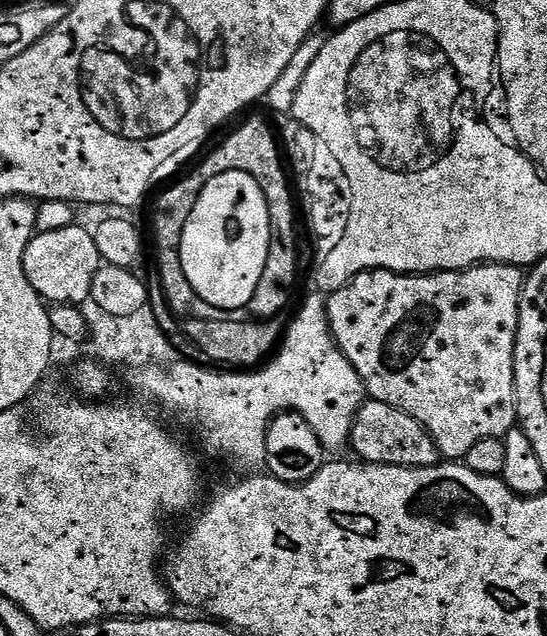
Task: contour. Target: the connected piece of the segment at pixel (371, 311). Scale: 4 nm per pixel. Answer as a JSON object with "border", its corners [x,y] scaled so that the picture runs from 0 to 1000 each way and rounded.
{"border":[[[887,414],[859,420],[856,426],[806,426],[784,432],[726,432],[718,426],[664,426],[629,448],[622,458],[603,459],[596,472],[598,503],[612,541],[653,580],[669,619],[704,637],[718,637],[748,656],[755,656],[792,687],[804,717],[817,725],[846,725],[861,706],[888,690],[918,692],[943,670],[941,649],[941,538],[949,516],[949,475],[956,465],[960,432],[947,420],[925,420],[920,414]]]}

